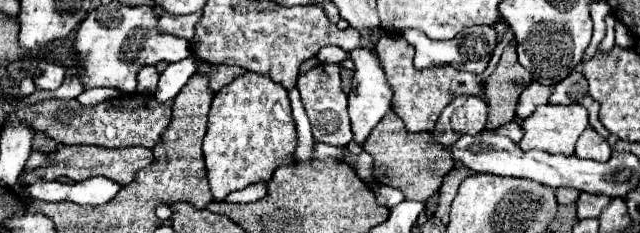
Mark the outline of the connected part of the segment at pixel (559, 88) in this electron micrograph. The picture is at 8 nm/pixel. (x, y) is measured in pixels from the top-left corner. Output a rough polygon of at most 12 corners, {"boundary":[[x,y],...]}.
{"boundary":[[580,71],[552,87],[550,103],[580,103],[590,113],[590,125],[608,139],[598,119],[600,105],[588,95]]}

